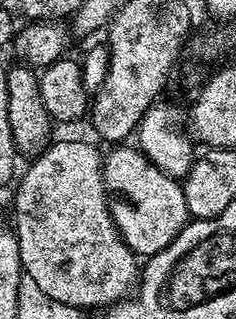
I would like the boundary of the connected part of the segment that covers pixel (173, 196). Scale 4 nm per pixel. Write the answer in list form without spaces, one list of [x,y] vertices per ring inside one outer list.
[[[118,144],[113,147],[110,155],[102,158],[103,184],[106,185],[106,192],[110,204],[110,215],[120,232],[120,236],[133,250],[135,255],[149,256],[168,248],[172,240],[183,230],[187,222],[191,221],[188,212],[188,204],[184,200],[181,181],[170,177],[162,170],[156,169],[141,150],[130,144]]]

